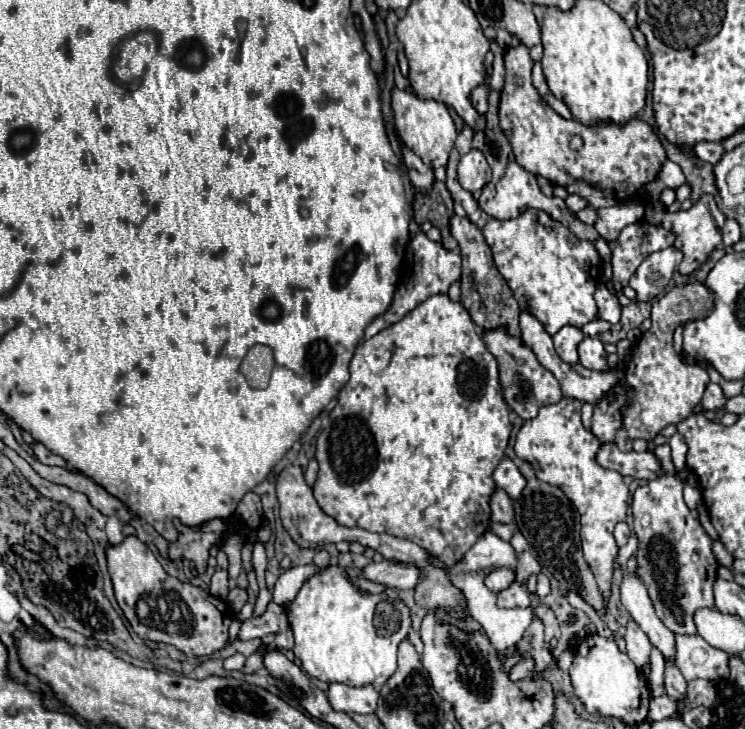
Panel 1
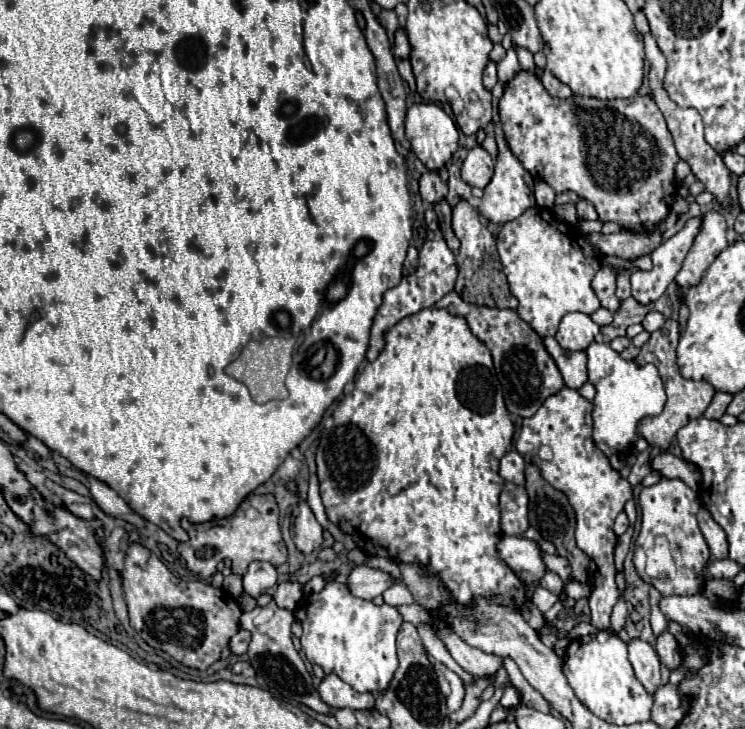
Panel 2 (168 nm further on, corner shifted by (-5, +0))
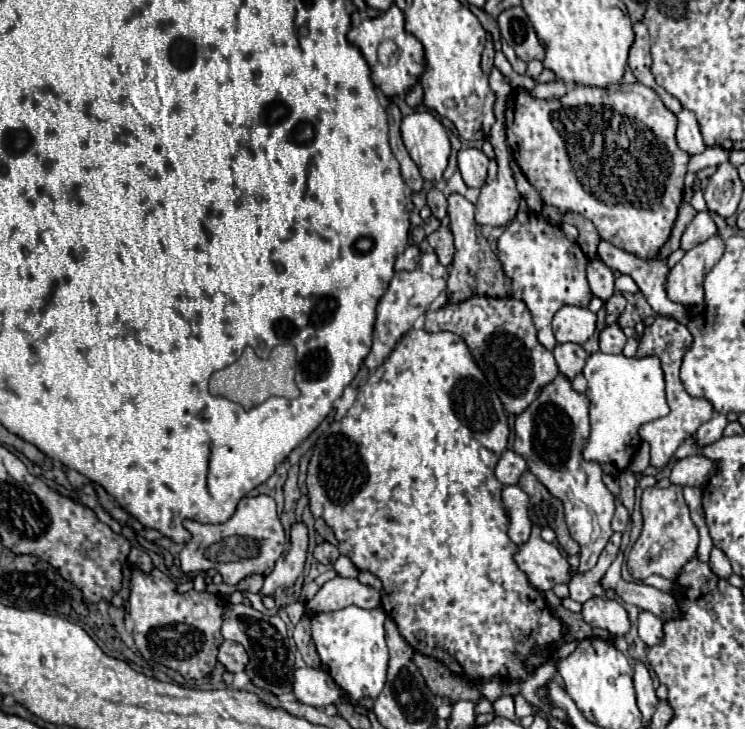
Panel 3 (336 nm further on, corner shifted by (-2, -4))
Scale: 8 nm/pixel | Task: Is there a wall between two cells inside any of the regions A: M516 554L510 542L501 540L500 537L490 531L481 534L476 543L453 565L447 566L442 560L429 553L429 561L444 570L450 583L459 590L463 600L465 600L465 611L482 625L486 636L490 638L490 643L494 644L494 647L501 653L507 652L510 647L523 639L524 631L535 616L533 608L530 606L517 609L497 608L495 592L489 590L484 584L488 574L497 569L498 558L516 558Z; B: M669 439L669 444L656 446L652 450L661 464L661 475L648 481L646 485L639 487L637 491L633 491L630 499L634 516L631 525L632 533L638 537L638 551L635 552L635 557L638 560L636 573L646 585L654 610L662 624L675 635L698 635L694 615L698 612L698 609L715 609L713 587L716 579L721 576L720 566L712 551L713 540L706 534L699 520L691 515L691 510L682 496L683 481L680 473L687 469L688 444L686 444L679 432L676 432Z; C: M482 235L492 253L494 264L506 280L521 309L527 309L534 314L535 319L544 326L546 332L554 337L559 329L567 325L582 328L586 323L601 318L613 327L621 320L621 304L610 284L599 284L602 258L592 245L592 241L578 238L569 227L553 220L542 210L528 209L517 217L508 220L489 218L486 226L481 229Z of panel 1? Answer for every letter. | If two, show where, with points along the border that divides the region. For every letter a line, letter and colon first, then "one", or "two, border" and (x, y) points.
A: one
B: two, border (669, 444), (671, 462), (679, 474)
C: two, border (599, 284), (593, 294), (598, 317)

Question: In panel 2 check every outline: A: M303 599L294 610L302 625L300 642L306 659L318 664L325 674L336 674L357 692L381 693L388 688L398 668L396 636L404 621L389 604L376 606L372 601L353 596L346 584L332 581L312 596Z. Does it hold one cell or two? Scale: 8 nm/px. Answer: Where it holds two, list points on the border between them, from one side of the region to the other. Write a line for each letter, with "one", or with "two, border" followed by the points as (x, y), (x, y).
A: one

